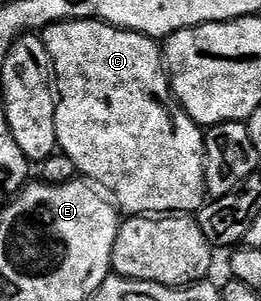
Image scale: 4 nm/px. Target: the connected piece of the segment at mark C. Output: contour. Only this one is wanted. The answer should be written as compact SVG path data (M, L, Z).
M96 18L91 20L62 20L60 24L52 24L44 28L40 33L40 38L47 46L51 76L55 81L55 99L57 101L55 106L55 134L57 135L57 146L64 156L71 158L71 162L75 162L78 173L86 181L96 185L102 193L110 192L110 194L105 194L111 197L112 203L122 213L129 216L196 213L207 200L204 176L206 133L203 131L202 125L192 120L181 109L181 105L177 103L177 97L174 96L173 90L169 86L169 73L165 71L162 45L152 36L144 36L142 32L129 32L125 28L116 28L114 24L106 24L104 20Z

